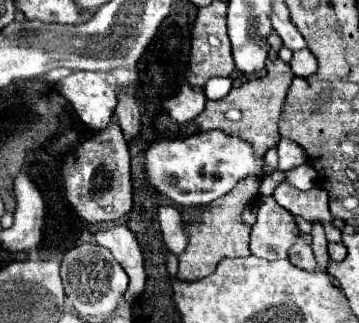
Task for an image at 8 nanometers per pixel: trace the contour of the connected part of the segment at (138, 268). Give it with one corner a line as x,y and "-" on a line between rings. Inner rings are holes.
112,226
108,230
94,232
94,242
108,248
116,256
116,260
120,262
124,272
128,276
132,276
128,286
132,286
134,294
138,296
144,290
146,272
144,272
142,252
140,252
140,246
138,246
134,234
126,226

